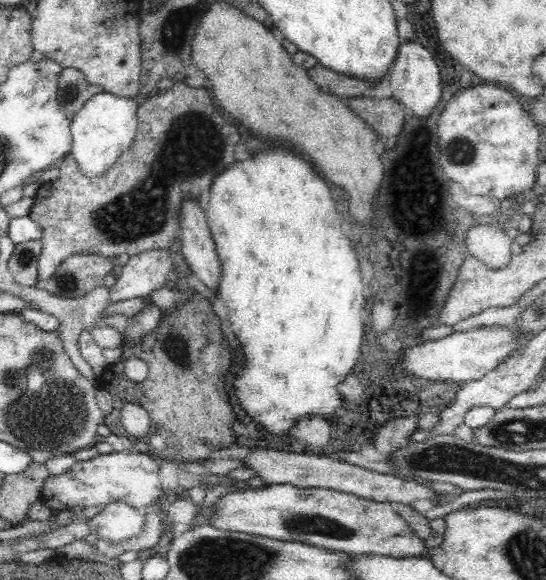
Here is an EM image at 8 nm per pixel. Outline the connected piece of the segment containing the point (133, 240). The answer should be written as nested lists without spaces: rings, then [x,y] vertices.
[[[174,82],[164,95],[157,95],[149,97],[139,104],[136,113],[137,131],[130,147],[122,153],[116,163],[106,171],[106,173],[98,174],[96,177],[88,177],[83,170],[79,168],[76,160],[69,154],[64,156],[57,164],[60,169],[59,177],[50,182],[40,185],[37,190],[32,207],[29,211],[29,216],[33,221],[36,221],[42,228],[41,242],[42,249],[39,255],[39,262],[37,265],[37,283],[40,285],[42,281],[51,281],[53,273],[57,267],[72,254],[96,254],[104,258],[119,257],[122,253],[127,253],[130,257],[137,253],[147,252],[151,249],[168,250],[169,247],[175,243],[176,238],[180,236],[180,208],[184,200],[196,200],[196,202],[208,205],[209,189],[211,188],[212,180],[216,179],[230,163],[234,163],[234,143],[240,139],[238,129],[234,129],[234,125],[230,125],[226,121],[224,127],[224,118],[222,118],[222,111],[218,108],[216,101],[212,97],[209,87],[190,87],[183,82]]]

